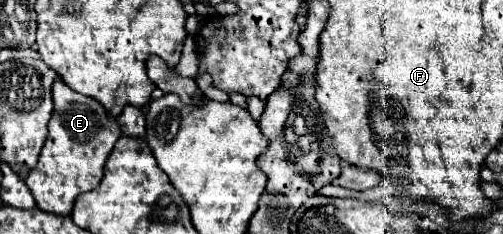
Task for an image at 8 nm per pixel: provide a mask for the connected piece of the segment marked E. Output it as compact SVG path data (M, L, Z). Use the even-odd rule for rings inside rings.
M58 79L52 87L52 99L54 117L48 123L50 135L40 153L36 169L30 171L30 175L26 177L26 185L38 209L54 215L70 215L74 199L80 193L92 191L100 185L104 163L112 153L116 141L120 139L120 129L118 121L106 115L98 101L66 89L66 85L62 85L62 81Z

